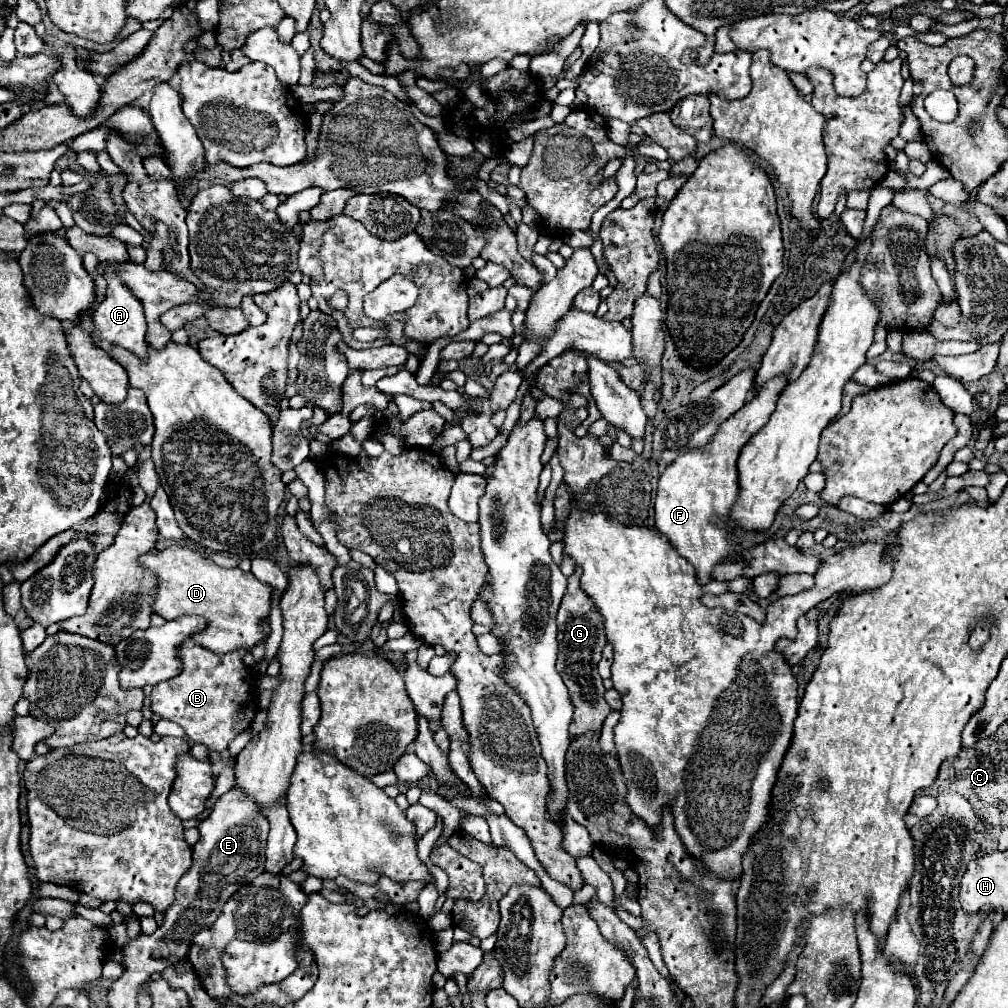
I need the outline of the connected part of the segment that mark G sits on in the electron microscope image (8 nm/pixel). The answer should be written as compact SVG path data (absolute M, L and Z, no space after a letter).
M576 567L576 571L568 577L568 589L558 609L558 661L556 669L560 677L564 679L570 699L574 705L574 719L570 723L570 737L574 735L600 735L602 725L610 713L608 703L604 701L604 685L602 677L598 675L598 661L600 653L606 645L606 631L602 625L602 615L598 615L598 607L594 607L592 599L582 591L580 587L580 575L582 569Z

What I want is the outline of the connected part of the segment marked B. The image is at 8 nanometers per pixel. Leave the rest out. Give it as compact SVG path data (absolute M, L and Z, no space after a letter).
M196 641L180 647L184 669L178 677L158 683L152 689L152 711L162 719L178 723L192 743L202 743L212 751L224 751L228 743L252 723L258 707L252 695L254 673L242 663L242 651L216 655Z

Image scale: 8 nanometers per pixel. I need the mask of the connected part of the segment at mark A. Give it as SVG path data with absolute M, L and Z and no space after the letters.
M110 267L104 277L108 281L108 295L106 295L106 299L98 305L98 309L92 315L94 329L98 331L98 337L100 337L102 347L116 347L118 345L118 347L124 347L124 349L132 351L140 359L146 359L148 345L144 341L144 335L146 335L146 319L144 319L142 303L128 291L126 285L120 283L118 275L114 273L114 267Z

